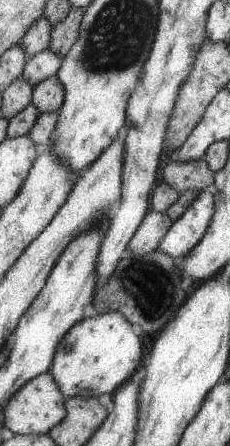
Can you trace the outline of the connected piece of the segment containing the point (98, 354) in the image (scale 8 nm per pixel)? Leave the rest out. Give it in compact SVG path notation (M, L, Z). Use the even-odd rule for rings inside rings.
M115 311L75 324L59 343L50 371L67 399L76 396L91 398L114 394L121 389L137 373L141 360L141 338L135 334L130 320L122 312Z

